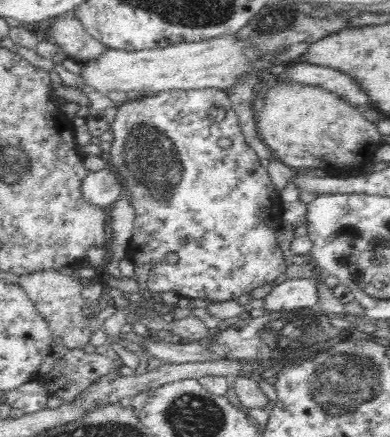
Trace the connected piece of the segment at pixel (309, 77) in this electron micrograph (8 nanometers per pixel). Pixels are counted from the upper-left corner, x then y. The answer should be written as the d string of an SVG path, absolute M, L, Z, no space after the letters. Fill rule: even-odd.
M295 62L292 71L286 73L285 70L282 77L294 84L309 84L326 89L333 92L343 100L348 100L351 105L365 106L365 108L373 108L369 96L361 90L361 86L348 74L345 74L334 68L325 66L317 66L316 64L303 64ZM287 74L292 74L291 78Z

